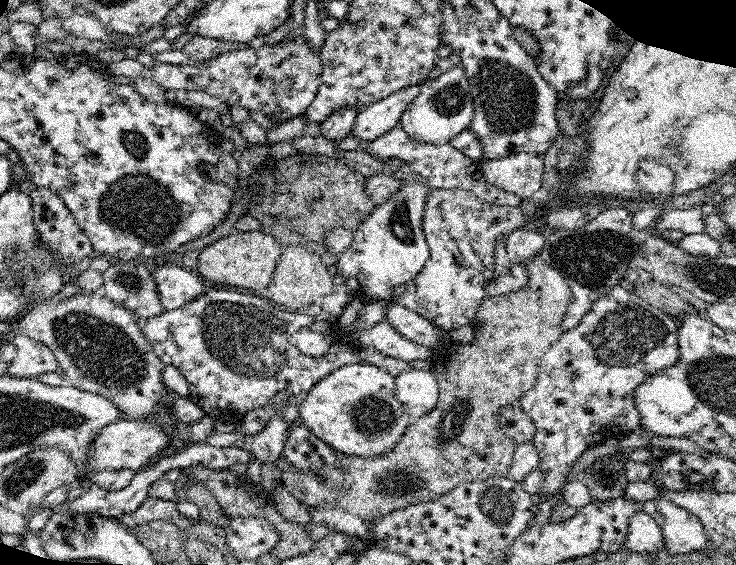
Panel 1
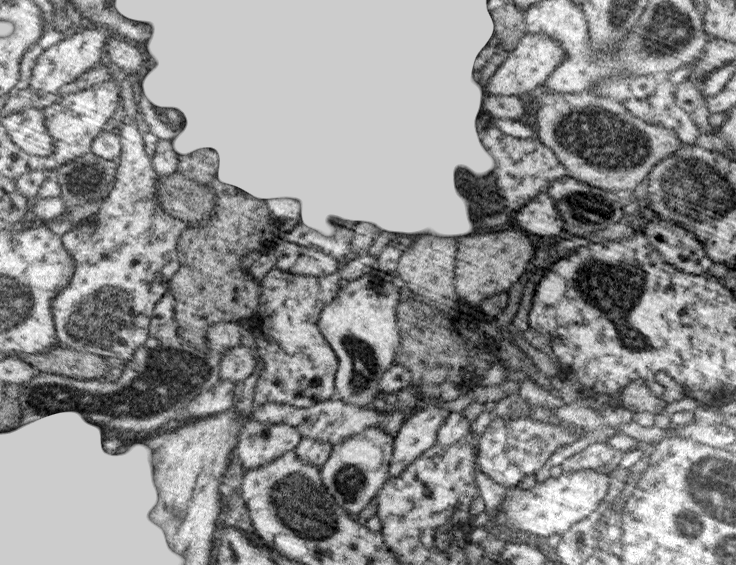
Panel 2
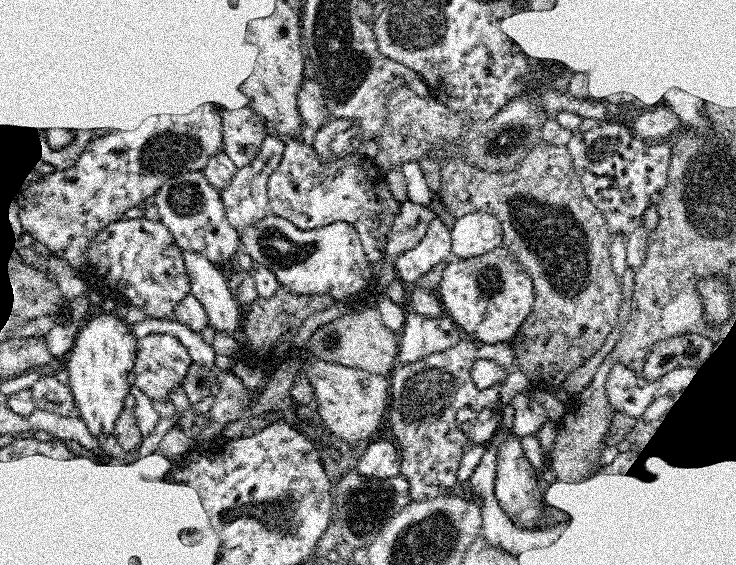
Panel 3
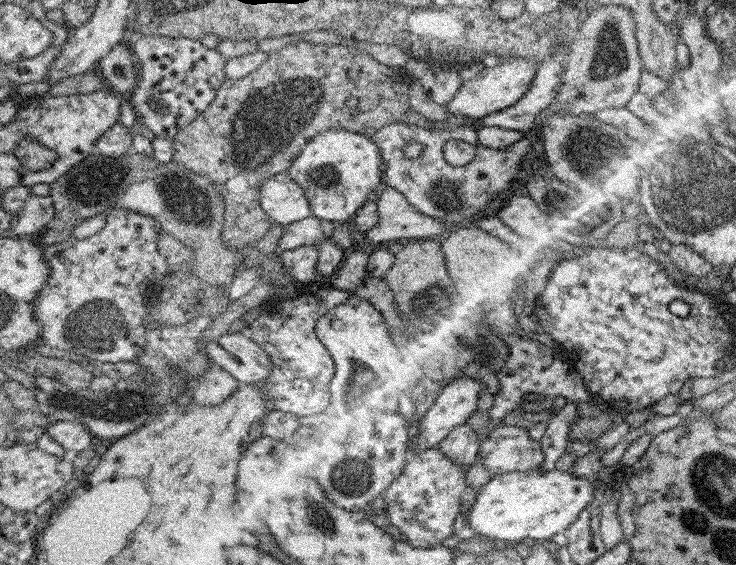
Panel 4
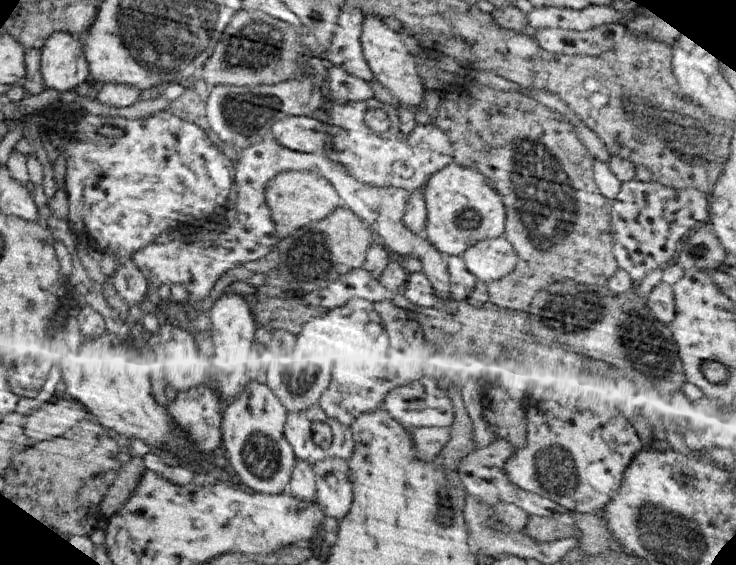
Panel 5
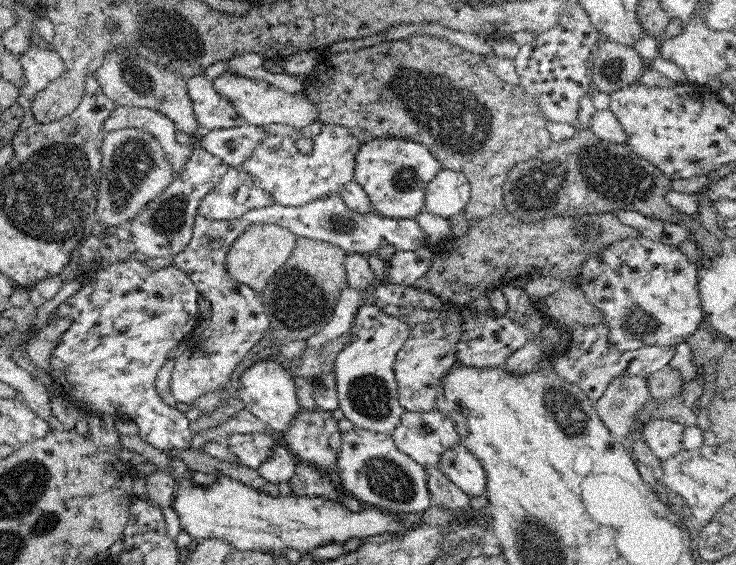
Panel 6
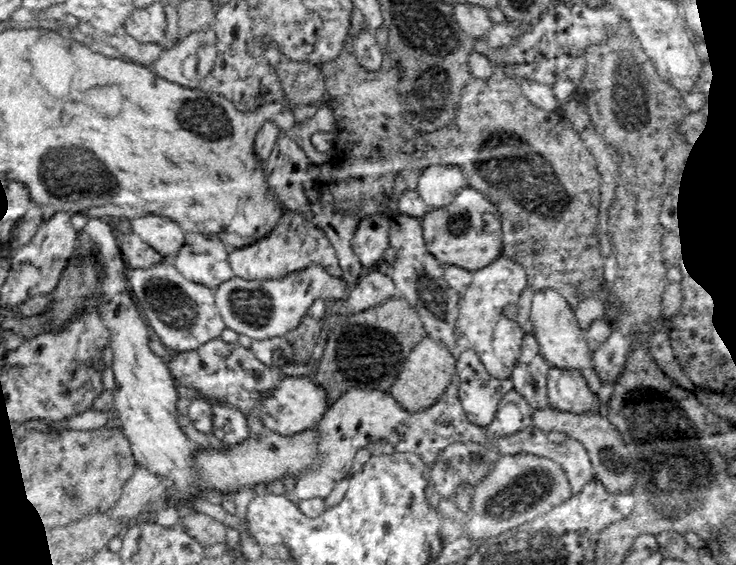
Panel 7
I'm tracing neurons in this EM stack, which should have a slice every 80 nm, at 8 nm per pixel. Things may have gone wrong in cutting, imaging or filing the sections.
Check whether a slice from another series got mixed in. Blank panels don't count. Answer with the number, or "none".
none

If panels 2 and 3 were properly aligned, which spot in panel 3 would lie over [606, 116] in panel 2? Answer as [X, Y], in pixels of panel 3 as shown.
[449, 561]

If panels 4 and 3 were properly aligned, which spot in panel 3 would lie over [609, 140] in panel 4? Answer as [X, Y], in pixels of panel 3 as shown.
[429, 562]

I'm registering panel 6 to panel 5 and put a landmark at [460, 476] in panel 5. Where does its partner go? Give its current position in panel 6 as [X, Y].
[562, 382]

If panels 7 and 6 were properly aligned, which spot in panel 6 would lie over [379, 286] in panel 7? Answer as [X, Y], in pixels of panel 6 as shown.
[361, 273]

